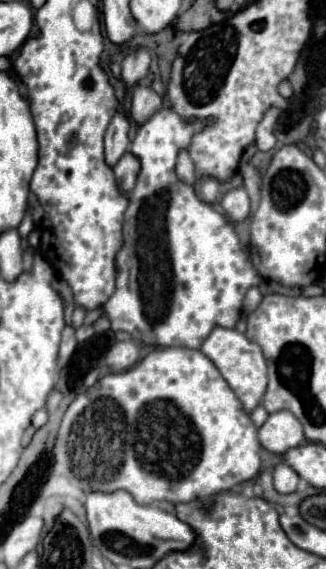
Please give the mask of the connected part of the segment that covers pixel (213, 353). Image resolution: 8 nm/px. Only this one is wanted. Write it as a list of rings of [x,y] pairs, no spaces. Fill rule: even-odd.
[[[219,327],[219,329],[213,329],[211,335],[203,341],[201,351],[221,371],[223,379],[229,383],[229,387],[233,389],[233,393],[241,401],[243,411],[245,413],[251,413],[261,403],[261,399],[265,395],[265,389],[267,389],[267,361],[263,357],[263,351],[259,349],[259,345],[255,345],[253,341],[249,341],[237,329]]]

